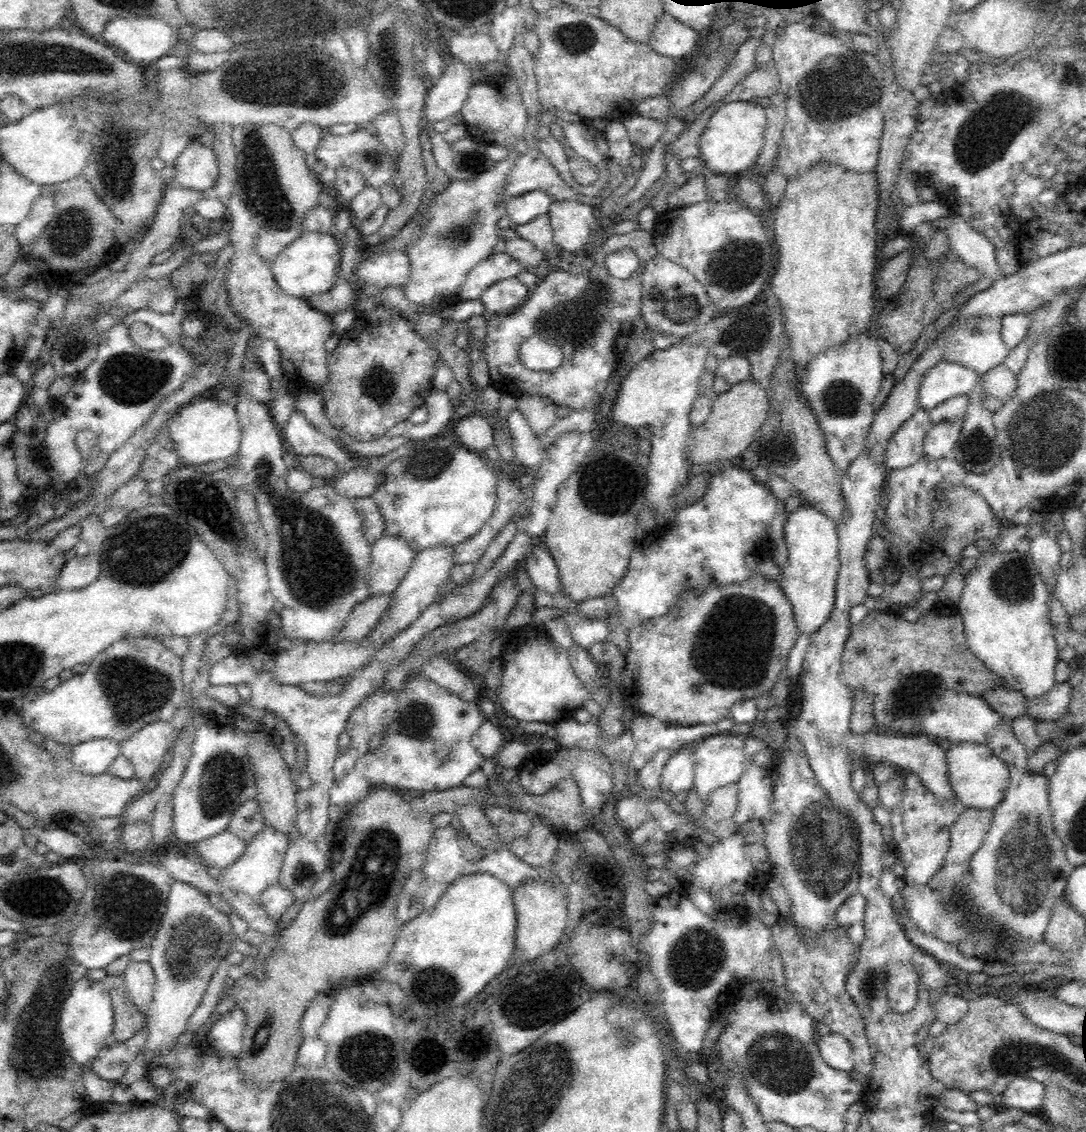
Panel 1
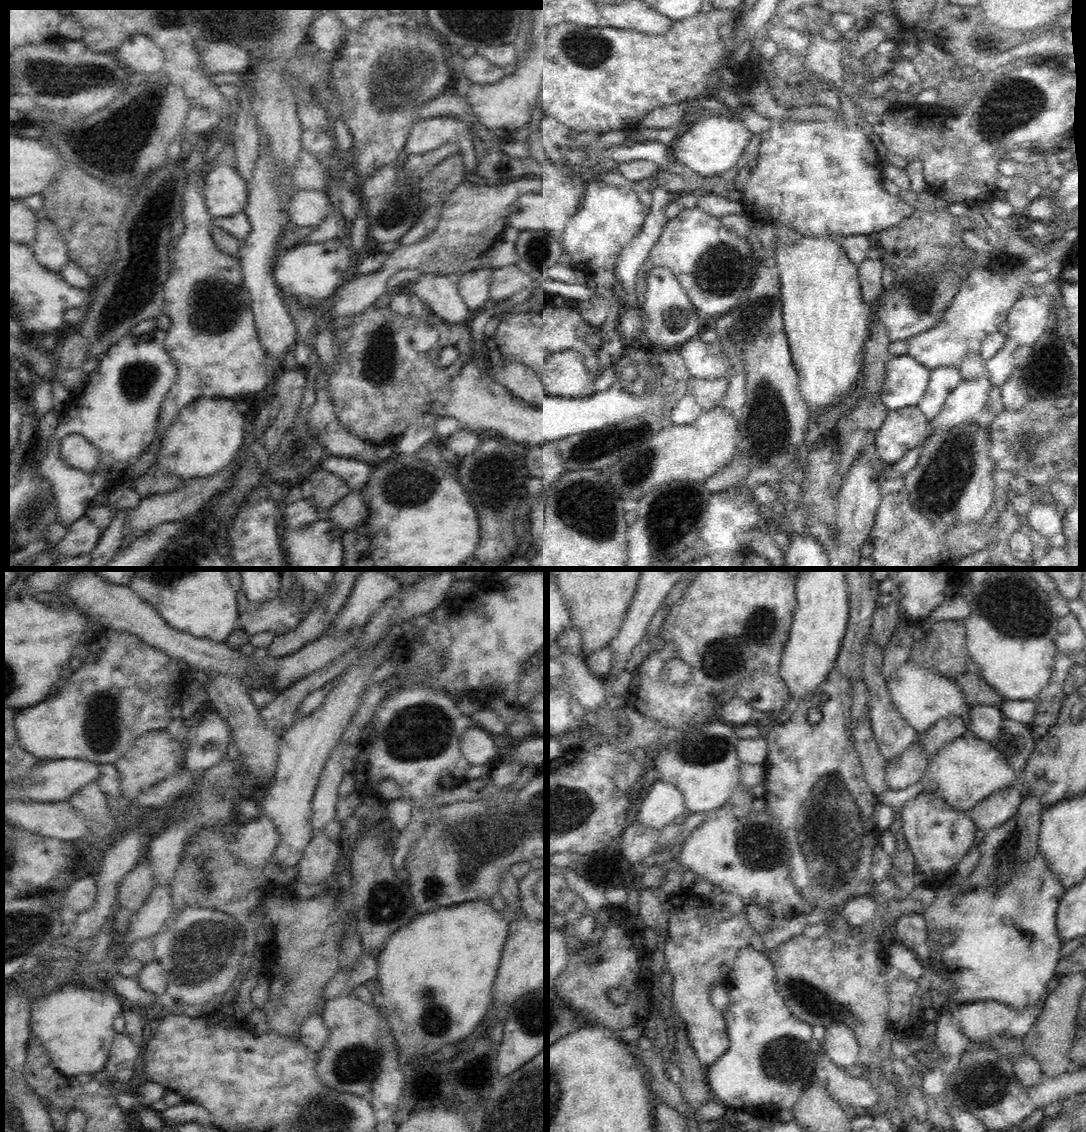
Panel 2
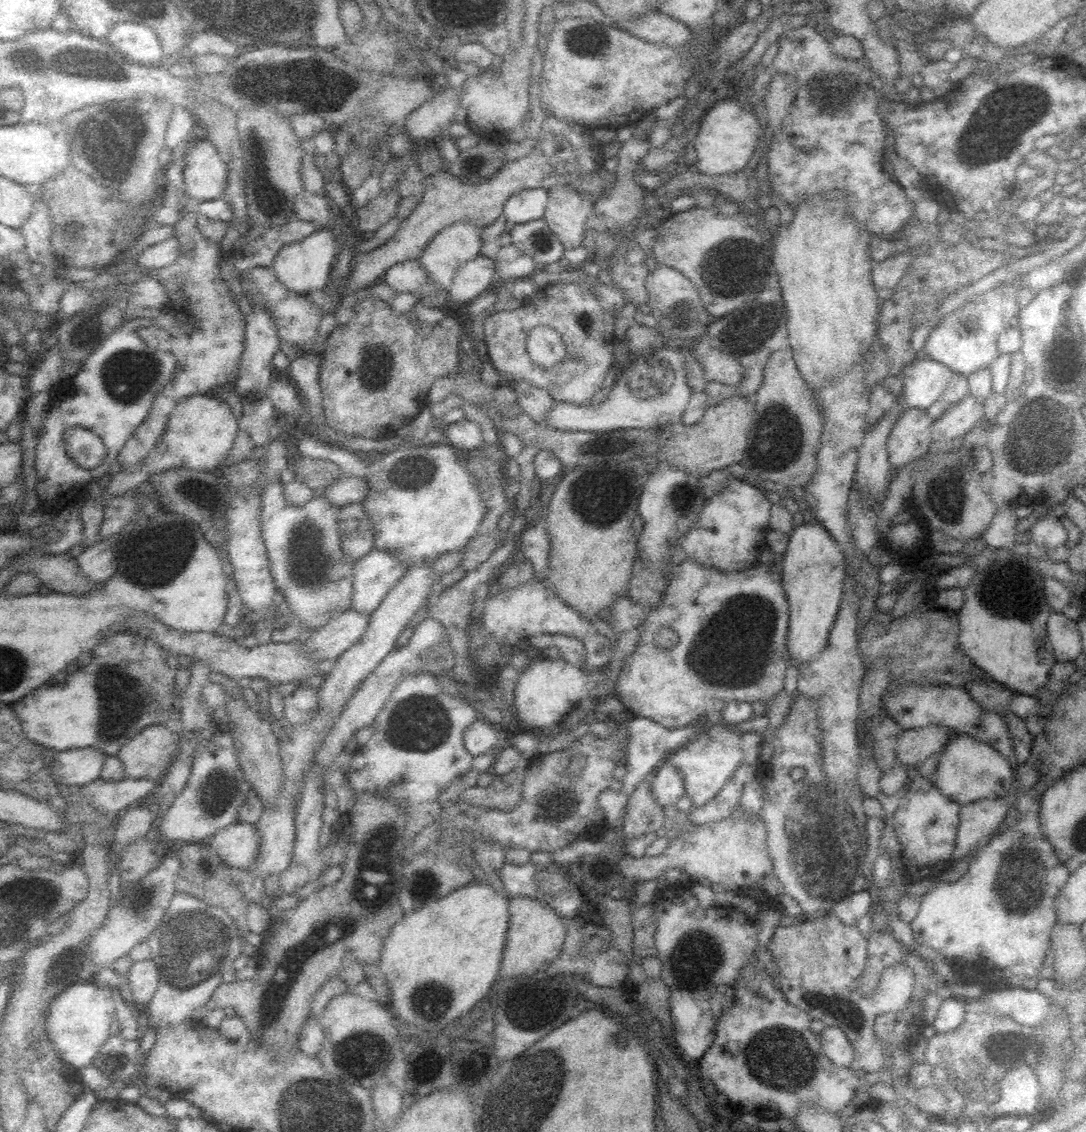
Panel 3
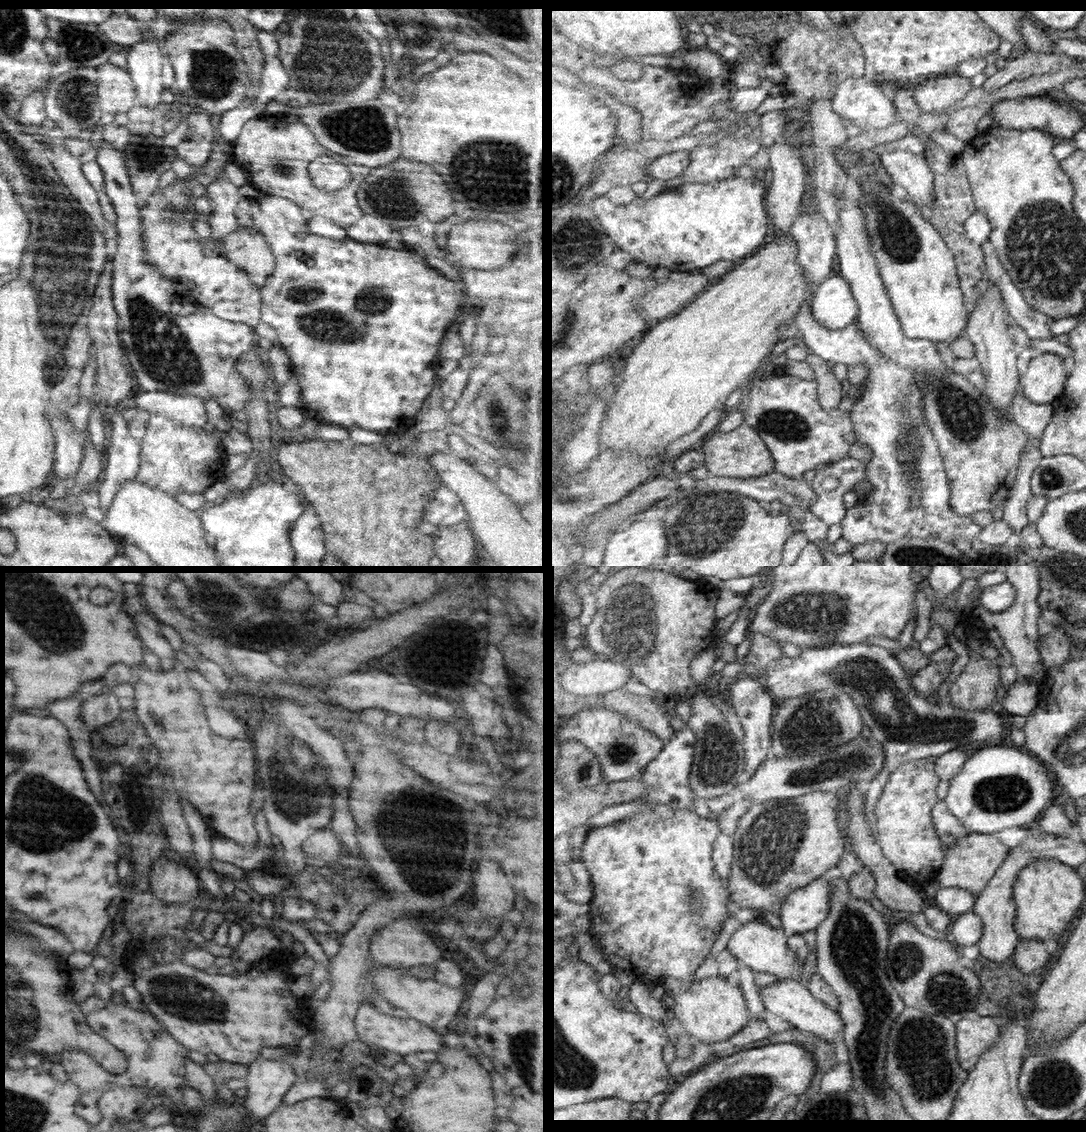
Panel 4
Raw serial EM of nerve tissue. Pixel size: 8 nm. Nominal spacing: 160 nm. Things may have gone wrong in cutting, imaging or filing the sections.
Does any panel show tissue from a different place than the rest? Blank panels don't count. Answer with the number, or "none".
4

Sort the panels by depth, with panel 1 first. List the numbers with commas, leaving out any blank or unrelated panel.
1, 3, 2

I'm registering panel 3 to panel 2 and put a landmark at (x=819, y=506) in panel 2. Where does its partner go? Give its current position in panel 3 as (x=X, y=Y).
(x=827, y=507)

